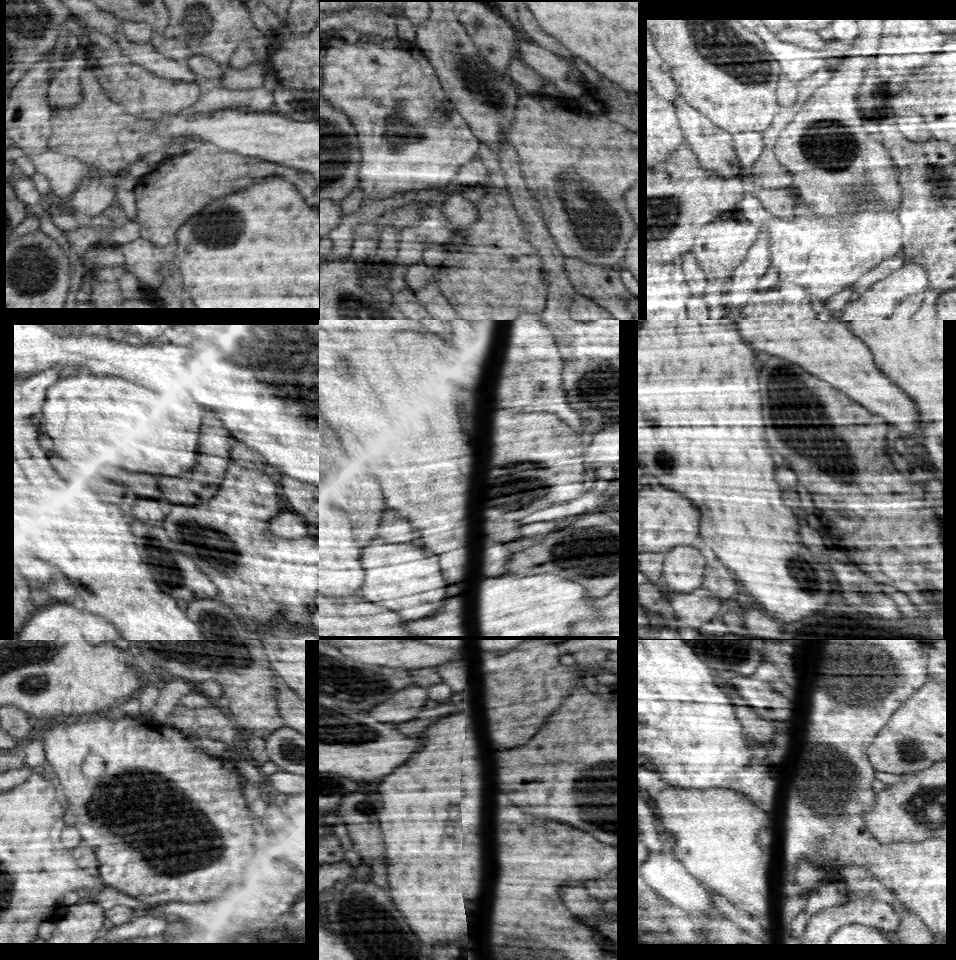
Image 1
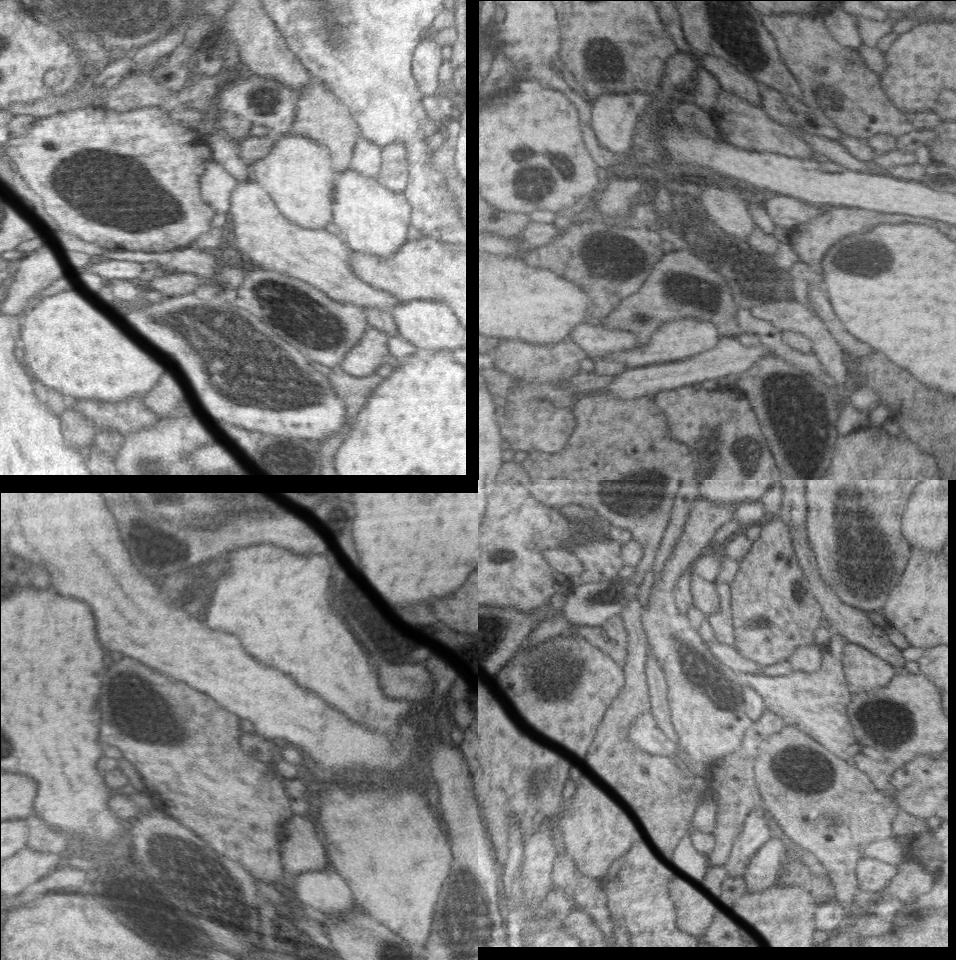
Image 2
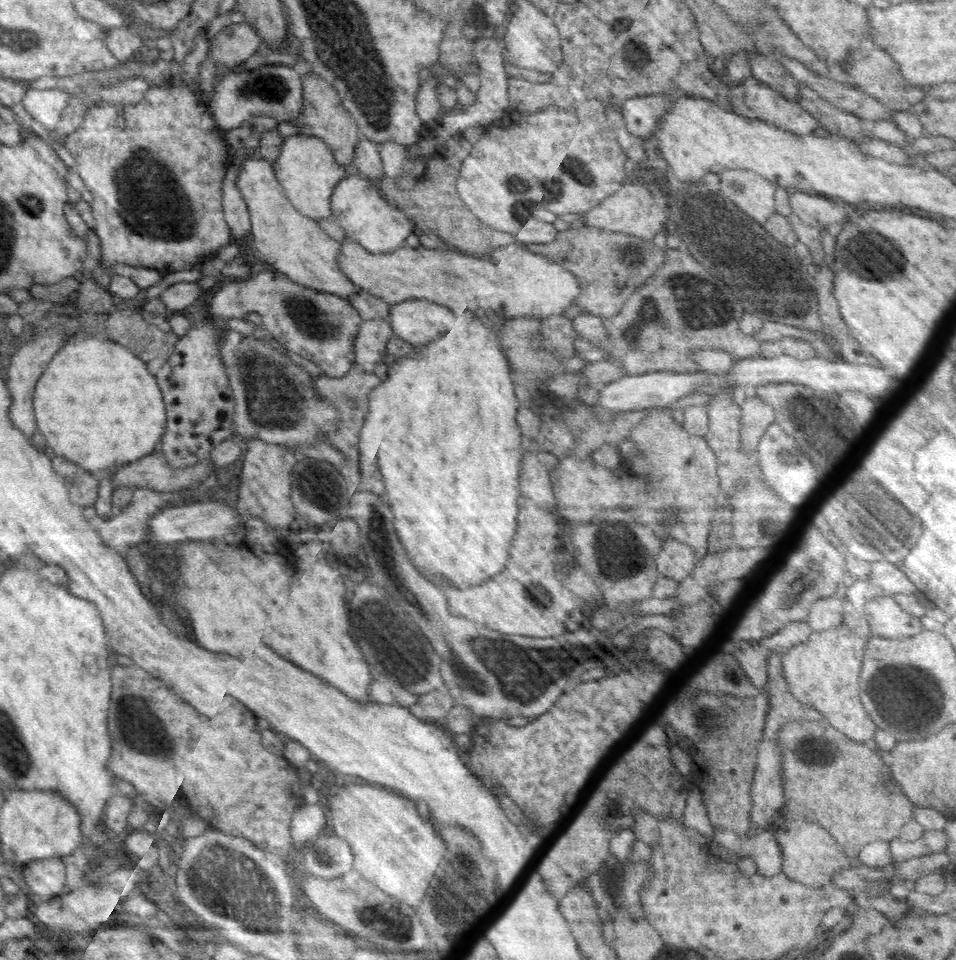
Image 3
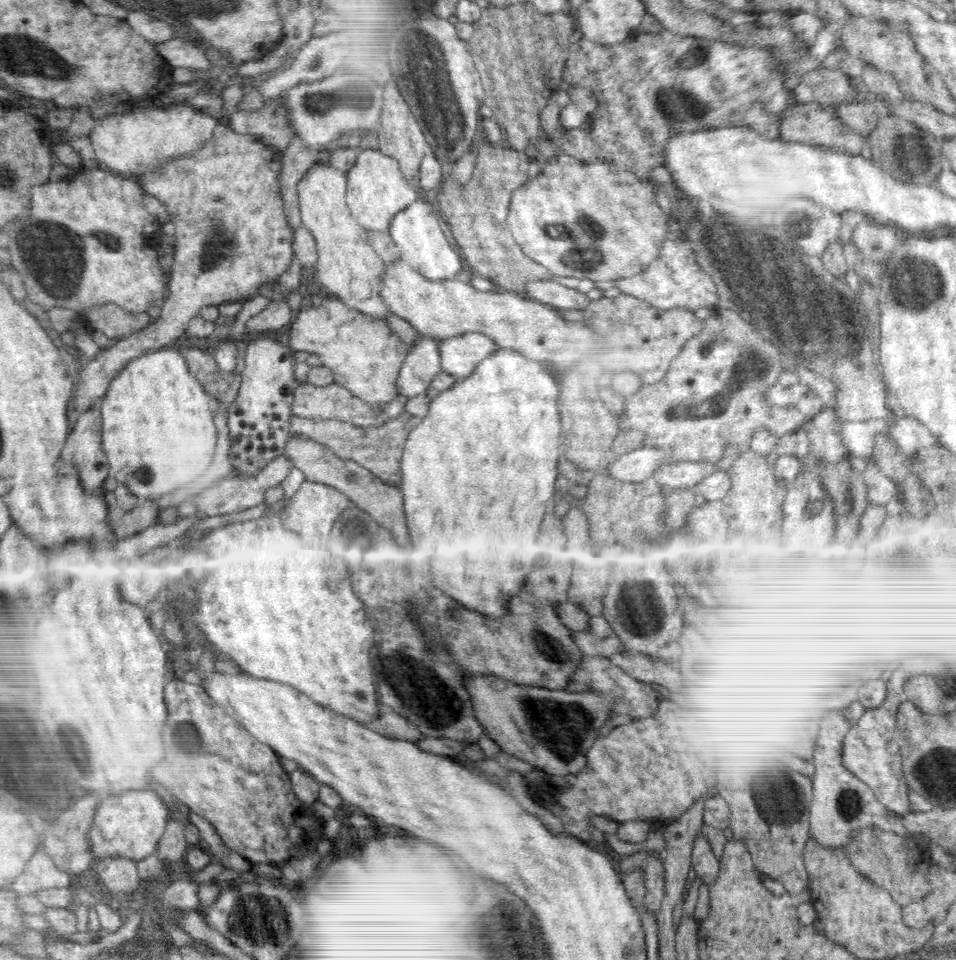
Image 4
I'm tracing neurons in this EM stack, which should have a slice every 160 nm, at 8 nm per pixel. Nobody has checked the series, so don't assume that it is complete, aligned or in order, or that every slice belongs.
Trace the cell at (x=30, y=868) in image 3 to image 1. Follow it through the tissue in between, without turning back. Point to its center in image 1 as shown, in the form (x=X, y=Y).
(x=683, y=568)

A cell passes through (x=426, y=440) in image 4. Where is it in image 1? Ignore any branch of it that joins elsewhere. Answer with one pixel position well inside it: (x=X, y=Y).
(x=449, y=876)

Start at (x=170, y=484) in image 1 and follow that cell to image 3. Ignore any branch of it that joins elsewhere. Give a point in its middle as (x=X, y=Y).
(x=200, y=413)

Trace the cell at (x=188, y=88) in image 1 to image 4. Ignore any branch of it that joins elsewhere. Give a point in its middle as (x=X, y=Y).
(x=804, y=122)

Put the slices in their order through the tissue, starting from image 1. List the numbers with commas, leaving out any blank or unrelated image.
1, 2, 3, 4

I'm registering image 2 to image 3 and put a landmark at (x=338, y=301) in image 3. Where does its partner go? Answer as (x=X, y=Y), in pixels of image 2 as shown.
(x=325, y=290)

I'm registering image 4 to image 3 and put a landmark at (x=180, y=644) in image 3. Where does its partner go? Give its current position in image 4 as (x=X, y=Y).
(x=233, y=671)

